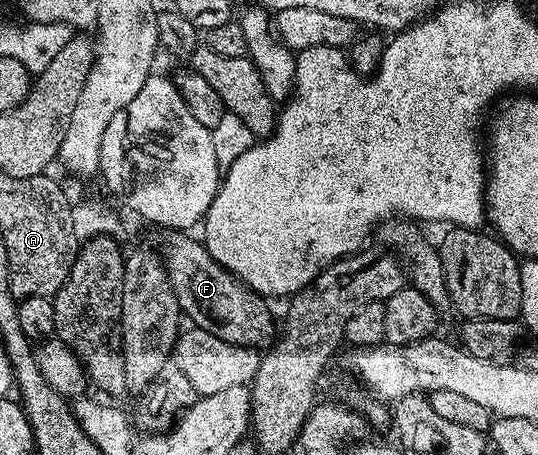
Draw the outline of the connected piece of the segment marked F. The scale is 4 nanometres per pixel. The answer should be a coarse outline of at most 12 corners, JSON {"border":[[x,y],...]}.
{"border":[[171,235],[161,260],[179,308],[225,343],[277,333],[266,300],[202,240]]}

